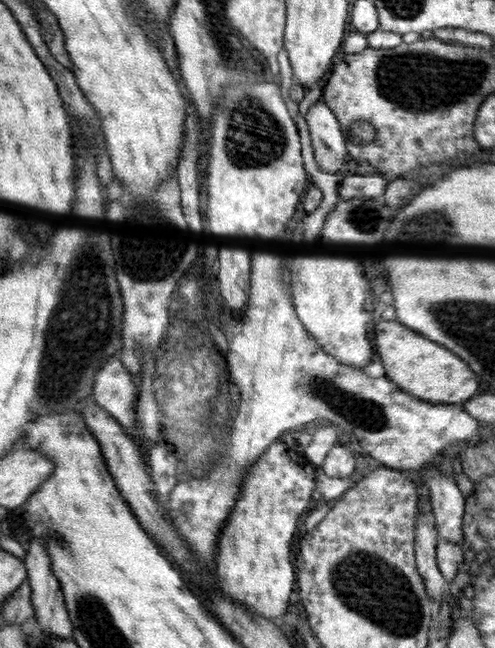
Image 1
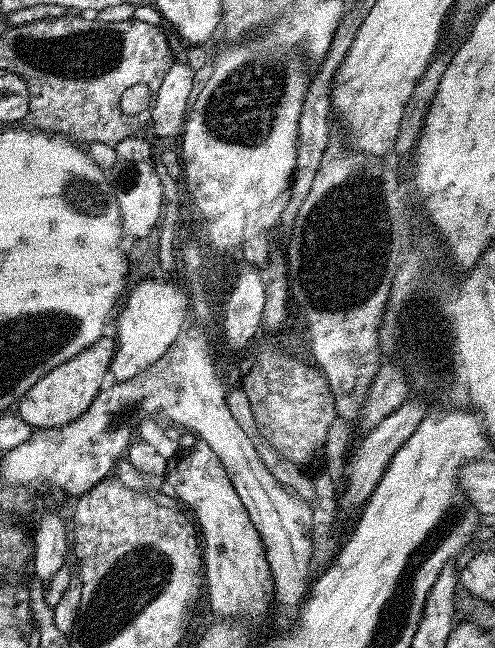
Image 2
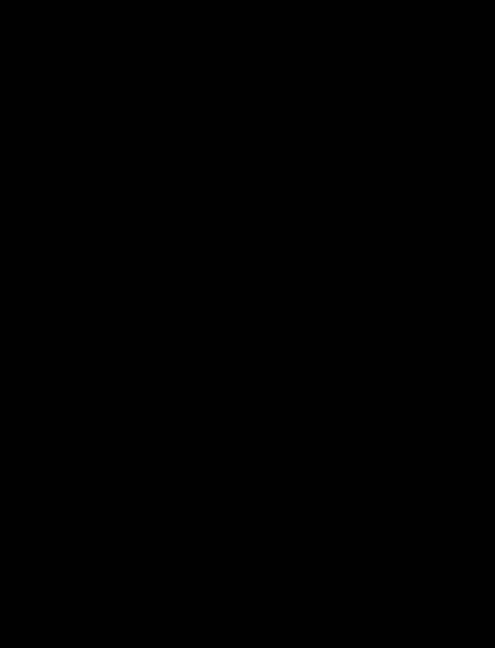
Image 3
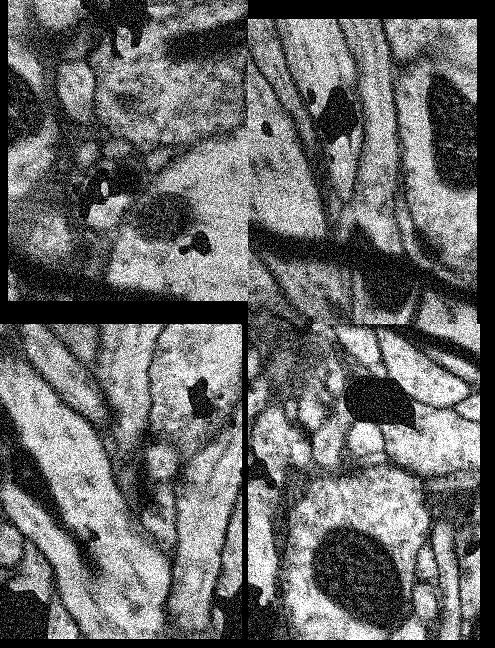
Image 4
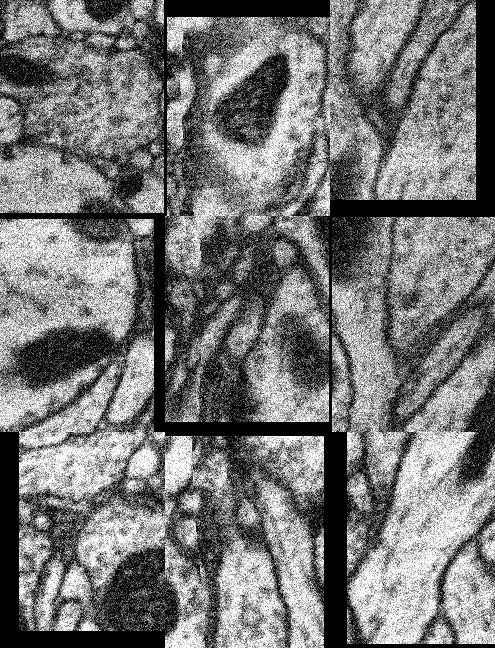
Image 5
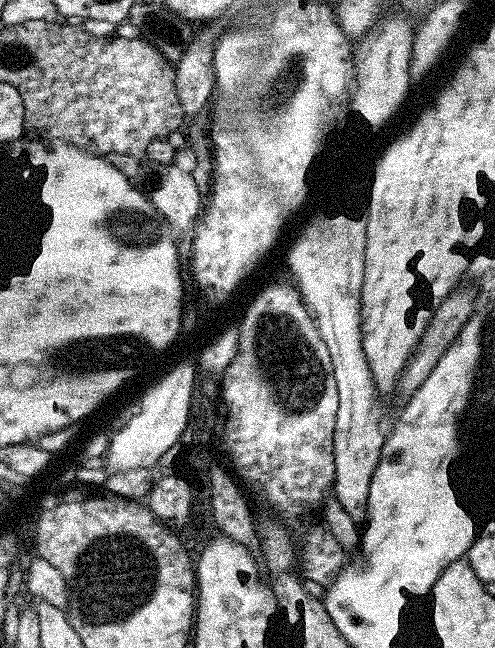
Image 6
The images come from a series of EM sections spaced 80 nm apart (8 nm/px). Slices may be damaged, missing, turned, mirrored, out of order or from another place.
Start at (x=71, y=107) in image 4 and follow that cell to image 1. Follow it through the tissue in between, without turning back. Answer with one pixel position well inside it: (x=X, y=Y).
(x=329, y=148)

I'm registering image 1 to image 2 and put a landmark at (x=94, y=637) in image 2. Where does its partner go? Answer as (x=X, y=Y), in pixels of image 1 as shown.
(x=405, y=625)

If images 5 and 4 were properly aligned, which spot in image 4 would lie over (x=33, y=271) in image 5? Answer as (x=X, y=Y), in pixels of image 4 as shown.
(x=225, y=284)

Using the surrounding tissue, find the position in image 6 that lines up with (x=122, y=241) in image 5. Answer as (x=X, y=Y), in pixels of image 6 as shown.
(x=158, y=245)

